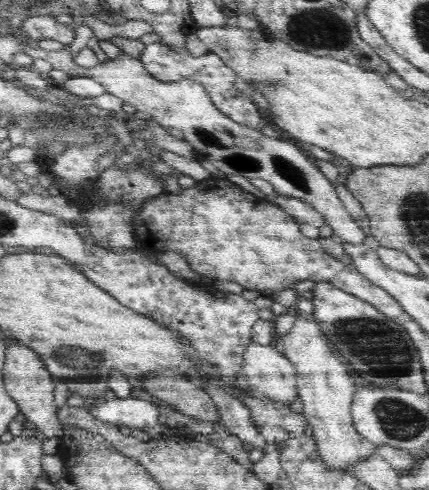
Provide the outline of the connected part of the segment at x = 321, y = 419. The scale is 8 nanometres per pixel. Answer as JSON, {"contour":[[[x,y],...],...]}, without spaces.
{"contour":[[[296,320],[294,328],[280,342],[284,344],[285,356],[298,372],[297,391],[304,403],[302,414],[311,426],[310,435],[315,438],[316,451],[320,451],[326,470],[349,473],[358,460],[376,452],[376,445],[366,440],[354,427],[351,405],[357,387],[348,374],[348,368],[330,352],[330,346],[320,340],[320,328],[322,326],[318,322]]]}

